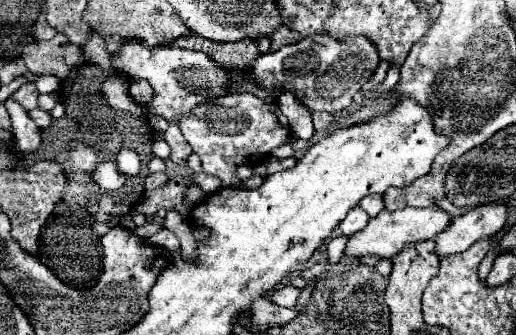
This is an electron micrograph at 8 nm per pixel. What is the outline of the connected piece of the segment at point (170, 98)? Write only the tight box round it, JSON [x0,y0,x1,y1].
[112,43,232,163]

